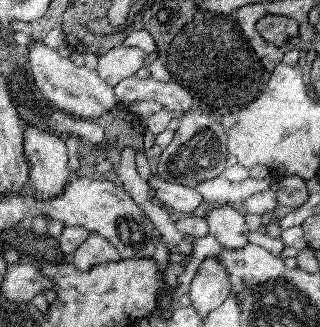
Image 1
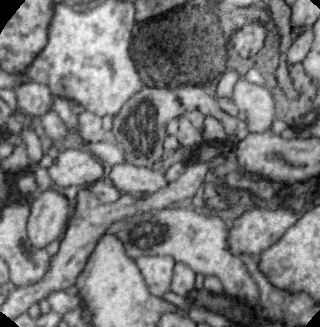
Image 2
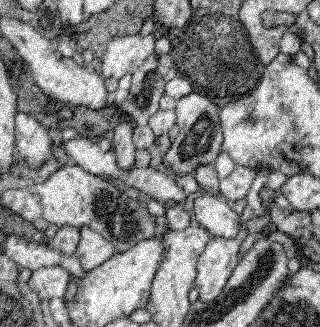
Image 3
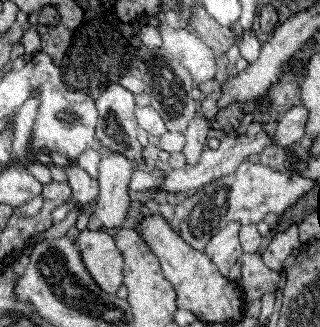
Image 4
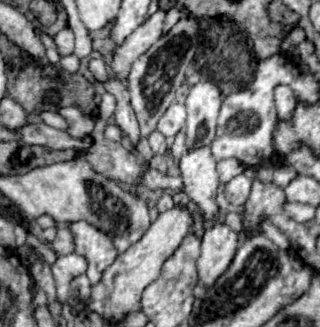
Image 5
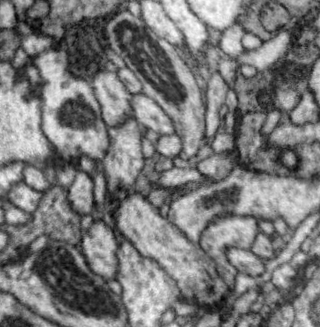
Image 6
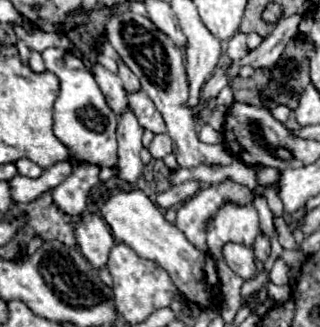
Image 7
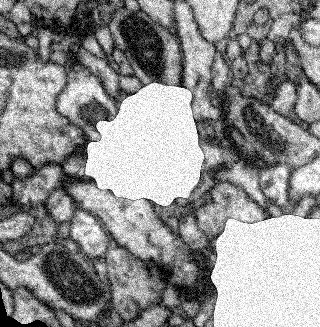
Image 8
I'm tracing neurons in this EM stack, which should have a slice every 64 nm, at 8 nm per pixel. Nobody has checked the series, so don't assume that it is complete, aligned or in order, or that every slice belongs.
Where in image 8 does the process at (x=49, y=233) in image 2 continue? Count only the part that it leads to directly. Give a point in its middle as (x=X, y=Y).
(x=85, y=229)

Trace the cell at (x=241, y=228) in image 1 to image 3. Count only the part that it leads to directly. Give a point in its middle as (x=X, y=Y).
(x=210, y=211)

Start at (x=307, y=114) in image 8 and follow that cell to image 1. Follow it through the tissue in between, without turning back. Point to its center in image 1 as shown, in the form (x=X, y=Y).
(x=45, y=153)

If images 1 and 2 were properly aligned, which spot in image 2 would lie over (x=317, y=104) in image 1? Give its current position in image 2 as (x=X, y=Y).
(x=75, y=18)

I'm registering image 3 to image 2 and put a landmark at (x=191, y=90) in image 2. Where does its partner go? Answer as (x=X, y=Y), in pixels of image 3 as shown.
(x=181, y=87)

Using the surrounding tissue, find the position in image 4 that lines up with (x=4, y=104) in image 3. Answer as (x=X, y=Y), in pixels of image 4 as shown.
(x=312, y=102)

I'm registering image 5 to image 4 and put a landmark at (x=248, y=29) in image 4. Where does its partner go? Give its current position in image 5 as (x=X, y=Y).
(x=65, y=26)

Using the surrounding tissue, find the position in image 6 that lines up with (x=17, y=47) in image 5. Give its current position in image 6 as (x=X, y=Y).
(x=301, y=57)

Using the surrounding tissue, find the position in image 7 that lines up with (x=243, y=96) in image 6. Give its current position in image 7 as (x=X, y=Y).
(x=238, y=95)

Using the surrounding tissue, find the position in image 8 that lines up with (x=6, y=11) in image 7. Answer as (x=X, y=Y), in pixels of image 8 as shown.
(x=22, y=16)

